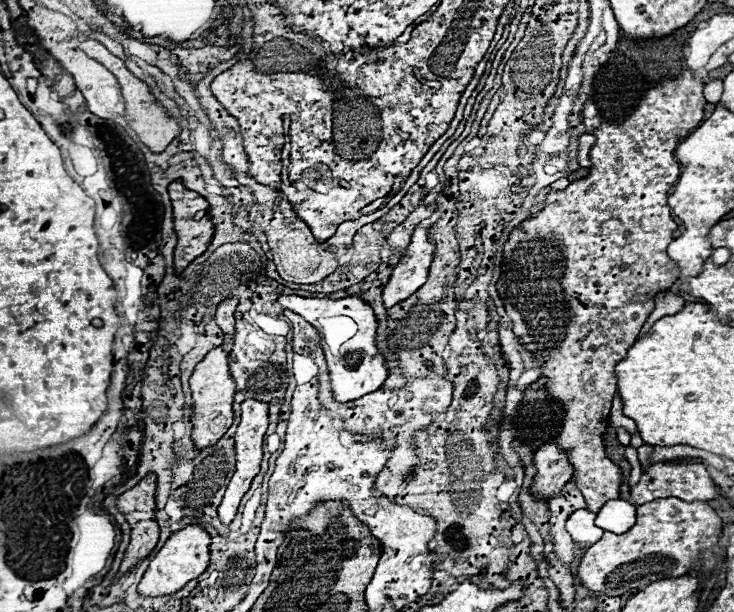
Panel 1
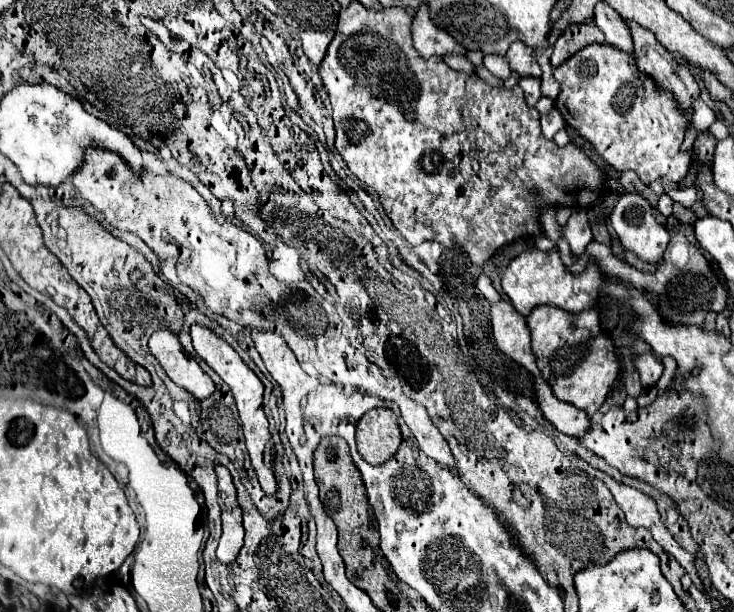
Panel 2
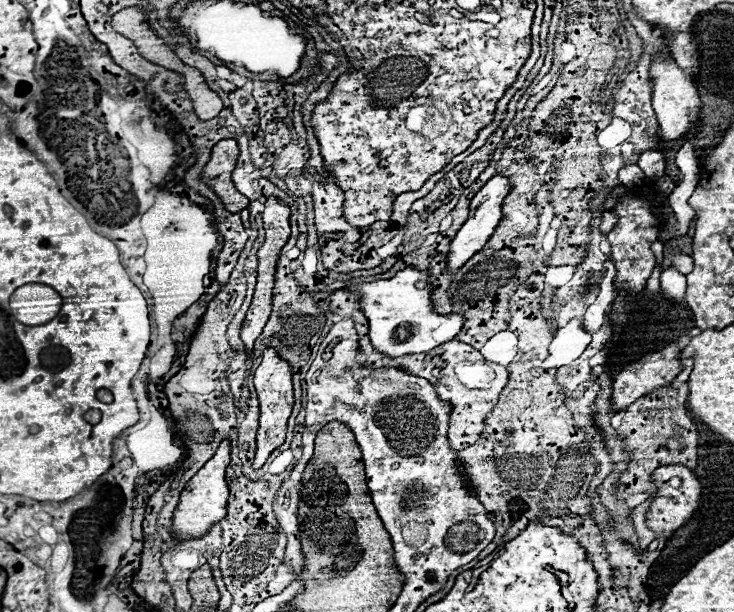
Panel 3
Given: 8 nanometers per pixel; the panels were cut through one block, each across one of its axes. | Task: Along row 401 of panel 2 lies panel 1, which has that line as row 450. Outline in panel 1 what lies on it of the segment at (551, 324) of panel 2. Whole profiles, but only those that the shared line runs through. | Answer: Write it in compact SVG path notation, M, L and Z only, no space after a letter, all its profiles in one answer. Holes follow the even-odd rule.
M682 70L678 76L674 78L662 78L658 84L650 86L646 90L646 94L642 96L642 100L638 102L638 106L634 108L634 112L622 122L622 124L608 124L608 122L602 122L592 134L596 136L596 142L592 144L590 148L590 160L592 160L592 166L588 168L588 176L586 178L580 178L580 180L574 180L570 182L568 188L564 190L550 190L546 194L546 200L544 200L544 208L542 212L530 216L528 220L524 220L522 224L518 224L510 236L508 236L508 242L504 244L504 250L502 250L502 274L500 274L500 280L496 282L496 290L500 294L500 298L504 300L504 308L506 308L506 314L510 316L512 320L512 332L520 338L520 344L534 354L534 358L538 360L538 366L542 370L542 376L548 380L546 382L546 394L552 396L554 400L560 402L562 406L562 412L564 412L564 422L562 422L562 430L560 430L560 436L554 440L554 444L566 452L568 456L568 462L574 466L574 474L572 474L572 480L576 482L578 490L582 492L586 504L588 504L588 510L598 514L600 508L608 502L608 500L616 500L620 498L620 486L622 486L622 472L620 468L610 460L606 458L606 452L604 452L604 442L602 442L602 434L606 432L608 428L608 418L610 418L610 406L612 406L612 398L616 394L616 374L614 374L614 366L616 362L620 362L620 358L624 358L624 354L628 352L628 346L632 340L636 340L640 328L644 326L644 322L648 320L650 312L654 310L654 296L662 290L668 290L676 278L678 278L678 268L676 268L676 262L672 262L672 258L668 258L666 254L666 248L668 244L674 240L674 230L678 228L676 222L672 220L670 216L670 208L666 204L666 198L668 198L668 192L670 188L678 182L678 176L680 176L680 164L676 162L672 150L674 146L678 144L678 140L682 136L688 136L700 122L702 122L702 110L706 106L706 100L704 100L704 82L694 78L692 70Z

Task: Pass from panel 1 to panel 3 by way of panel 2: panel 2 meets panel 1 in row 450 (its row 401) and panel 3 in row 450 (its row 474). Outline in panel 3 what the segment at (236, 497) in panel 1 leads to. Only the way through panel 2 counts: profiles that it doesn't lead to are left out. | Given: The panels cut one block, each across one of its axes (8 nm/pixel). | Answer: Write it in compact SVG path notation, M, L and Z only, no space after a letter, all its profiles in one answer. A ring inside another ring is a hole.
M266 348L262 354L262 364L256 368L254 372L254 386L258 392L258 400L260 400L260 428L258 428L258 450L256 450L256 458L254 458L254 468L260 468L268 456L280 448L286 440L286 426L288 426L288 418L292 414L292 406L294 406L294 392L292 392L292 368L286 360L282 360L274 348Z

